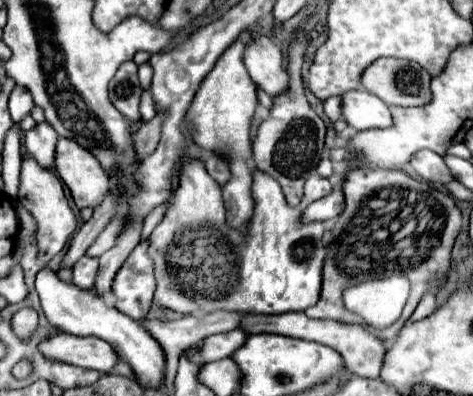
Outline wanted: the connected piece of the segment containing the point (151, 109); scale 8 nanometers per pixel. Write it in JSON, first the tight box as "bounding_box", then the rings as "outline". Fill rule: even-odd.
{"bounding_box":[141,92,155,122],"outline":[[[145,92],[141,96],[141,122],[149,122],[153,116],[155,116],[155,106],[153,106],[151,94]]]}

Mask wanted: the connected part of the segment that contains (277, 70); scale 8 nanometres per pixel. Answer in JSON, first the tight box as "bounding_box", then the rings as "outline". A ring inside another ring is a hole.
{"bounding_box":[245,38,289,98],"outline":[[[269,38],[253,40],[253,46],[245,50],[245,68],[253,82],[271,98],[289,90],[289,74],[283,66],[283,54]]]}

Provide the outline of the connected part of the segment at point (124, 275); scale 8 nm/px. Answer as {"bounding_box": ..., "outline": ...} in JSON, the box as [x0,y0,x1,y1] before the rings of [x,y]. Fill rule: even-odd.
{"bounding_box":[113,240,155,320],"outline":[[[149,240],[139,242],[113,280],[115,308],[131,316],[133,320],[141,320],[147,316],[155,292],[153,260],[149,258],[147,248]]]}

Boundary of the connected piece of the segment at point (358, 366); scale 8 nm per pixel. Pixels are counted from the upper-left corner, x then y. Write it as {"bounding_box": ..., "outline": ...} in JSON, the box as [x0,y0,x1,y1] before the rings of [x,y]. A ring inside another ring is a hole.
{"bounding_box":[241,312,387,378],"outline":[[[289,312],[289,314],[277,314],[277,316],[245,314],[243,320],[241,320],[241,328],[249,330],[249,334],[261,334],[261,332],[283,334],[283,336],[313,340],[313,342],[321,342],[325,346],[331,346],[343,356],[347,370],[351,374],[357,374],[357,376],[363,376],[363,378],[379,378],[381,364],[383,364],[383,358],[385,358],[385,352],[387,352],[385,342],[375,338],[361,324],[345,324],[345,322],[337,322],[337,320],[311,320],[303,312]]]}

